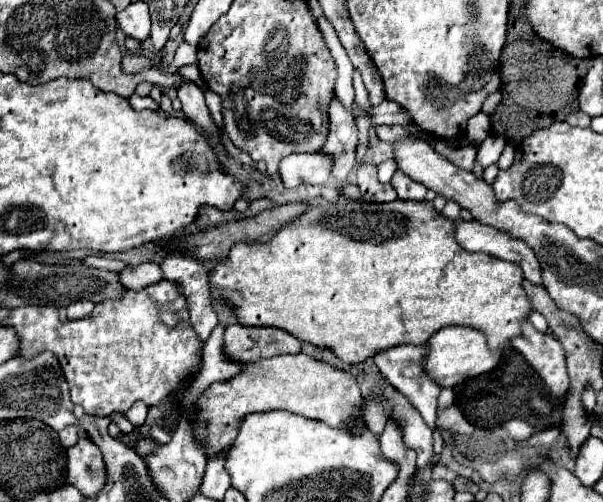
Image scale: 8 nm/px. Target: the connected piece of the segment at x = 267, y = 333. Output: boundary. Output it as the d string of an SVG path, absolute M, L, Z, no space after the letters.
M235 323L225 329L225 349L235 361L249 363L285 353L301 353L301 343L283 329L243 327Z

